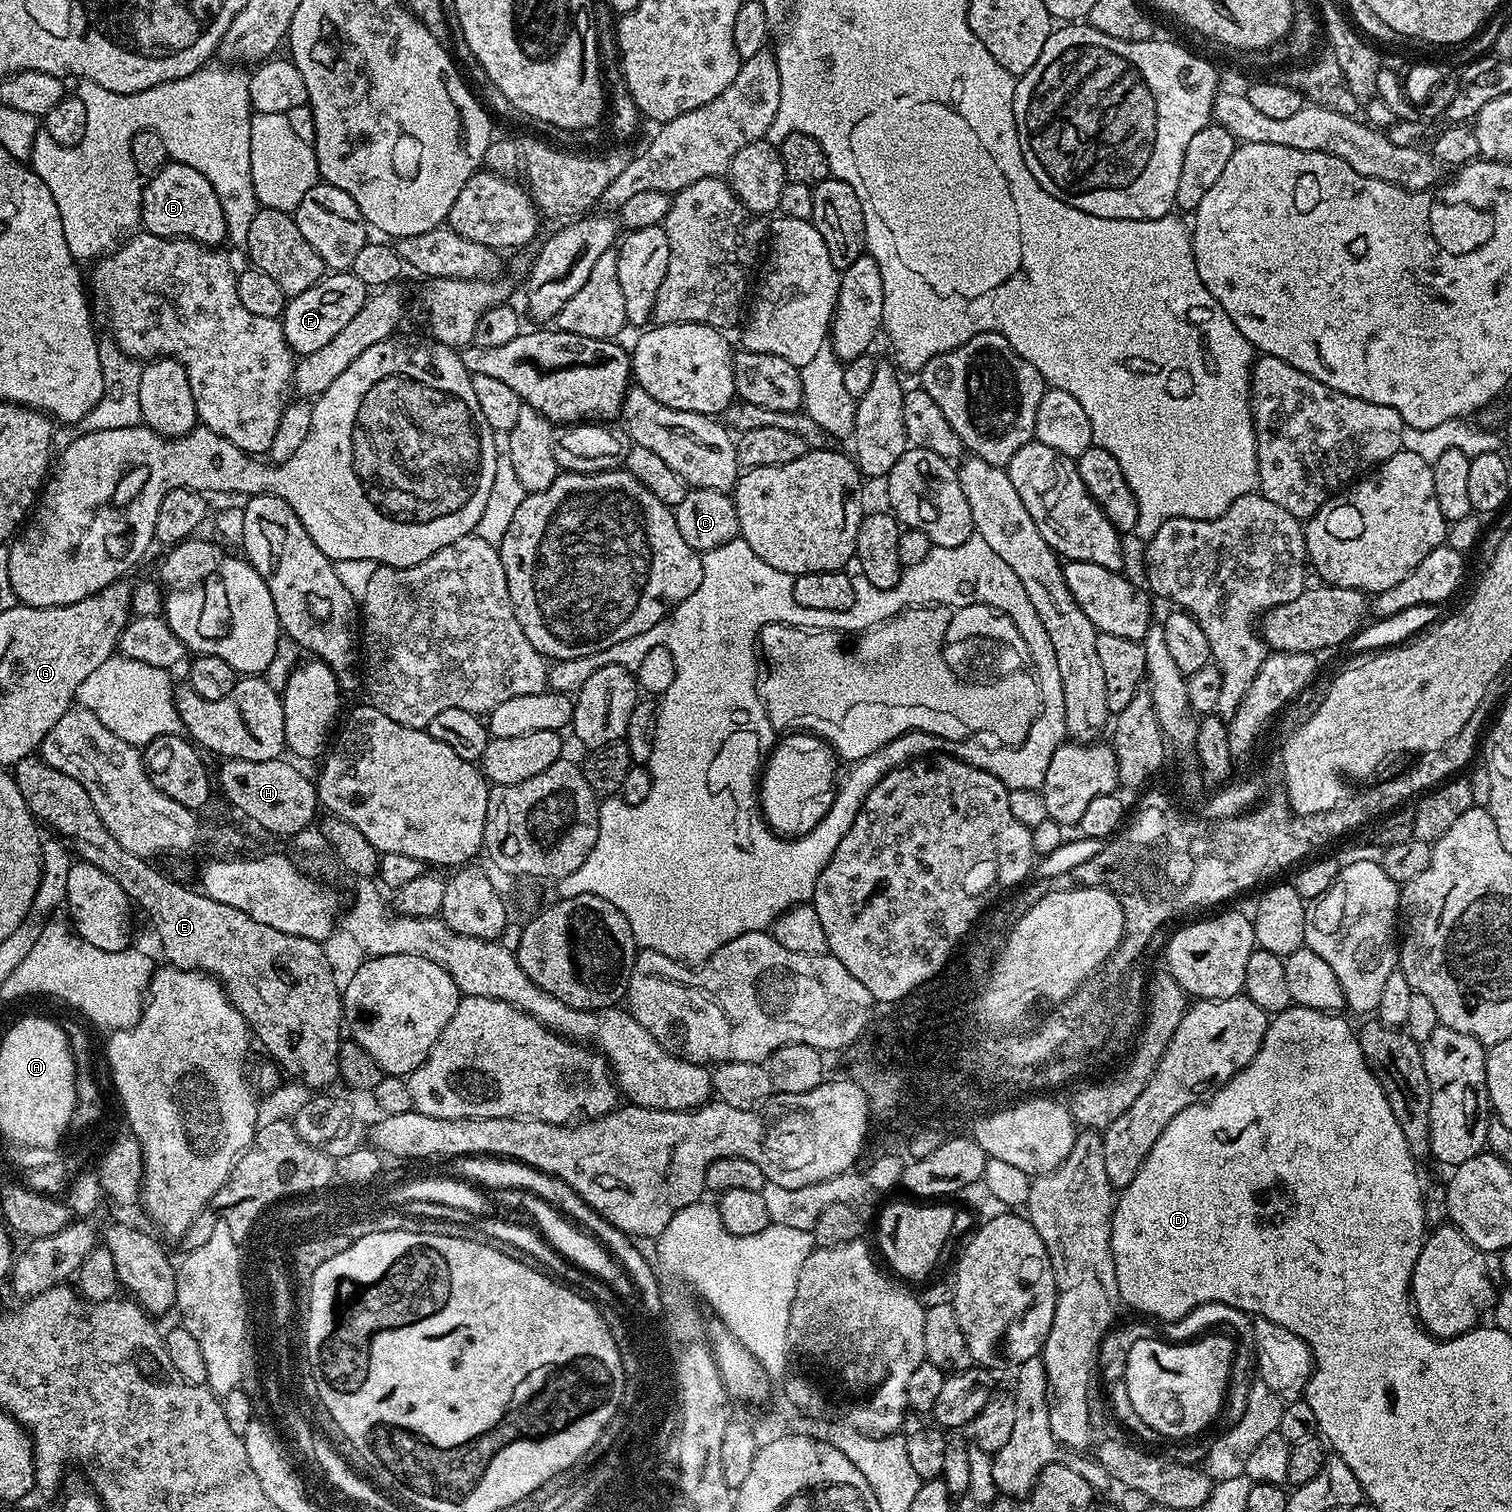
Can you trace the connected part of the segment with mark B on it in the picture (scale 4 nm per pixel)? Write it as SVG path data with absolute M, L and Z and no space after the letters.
M169 162L162 170L147 177L142 188L144 205L140 208L143 231L155 236L187 238L205 246L220 246L225 243L228 231L222 214L222 202L214 194L214 186L194 166Z

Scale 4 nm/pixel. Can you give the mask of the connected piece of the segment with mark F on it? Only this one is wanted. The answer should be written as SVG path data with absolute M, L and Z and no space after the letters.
M349 270L325 275L324 279L310 286L310 290L291 297L285 303L282 323L284 337L292 347L293 353L301 357L314 354L314 350L326 346L330 338L335 338L341 330L346 330L346 325L354 319L354 314L358 314L358 310L362 310L369 295L369 288L358 282L358 278Z

